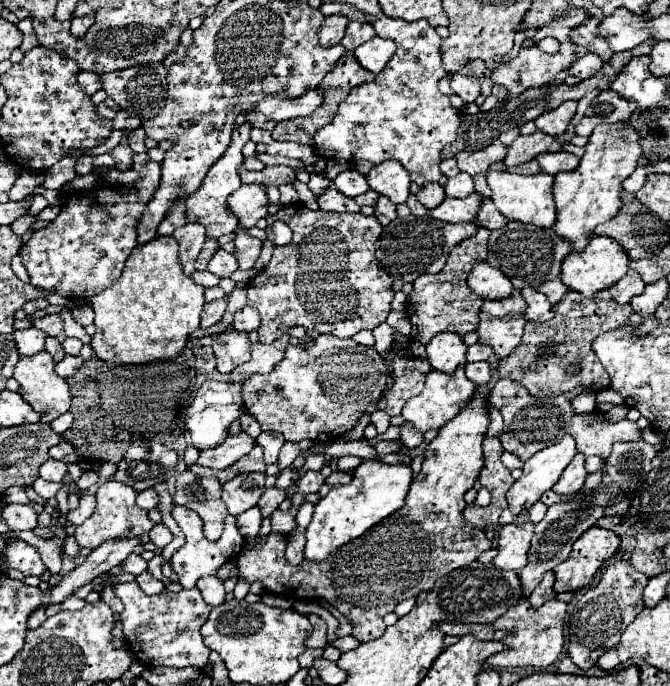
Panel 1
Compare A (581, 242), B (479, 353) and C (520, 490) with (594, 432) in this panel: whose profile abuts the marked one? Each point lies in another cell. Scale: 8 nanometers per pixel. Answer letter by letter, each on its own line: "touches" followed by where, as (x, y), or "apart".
A: apart
B: apart
C: touches (554, 443)

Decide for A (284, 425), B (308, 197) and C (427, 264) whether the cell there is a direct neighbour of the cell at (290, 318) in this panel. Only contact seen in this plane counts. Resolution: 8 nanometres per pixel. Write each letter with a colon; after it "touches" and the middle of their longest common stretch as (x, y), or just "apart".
A: touches (336, 335)
B: touches (308, 207)
C: touches (377, 260)

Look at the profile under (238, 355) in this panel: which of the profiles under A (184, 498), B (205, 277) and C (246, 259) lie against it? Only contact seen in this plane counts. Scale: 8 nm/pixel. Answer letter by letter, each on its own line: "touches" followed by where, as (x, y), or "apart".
A: apart
B: apart
C: apart

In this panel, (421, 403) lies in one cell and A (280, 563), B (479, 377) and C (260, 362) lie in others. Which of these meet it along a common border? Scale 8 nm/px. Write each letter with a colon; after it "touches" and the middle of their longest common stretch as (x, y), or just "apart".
A: touches (458, 413)
B: touches (468, 377)
C: apart

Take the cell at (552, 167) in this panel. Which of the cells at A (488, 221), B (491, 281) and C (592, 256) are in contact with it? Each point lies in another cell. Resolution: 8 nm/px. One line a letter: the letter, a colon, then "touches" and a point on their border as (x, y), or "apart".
A: apart
B: apart
C: apart

